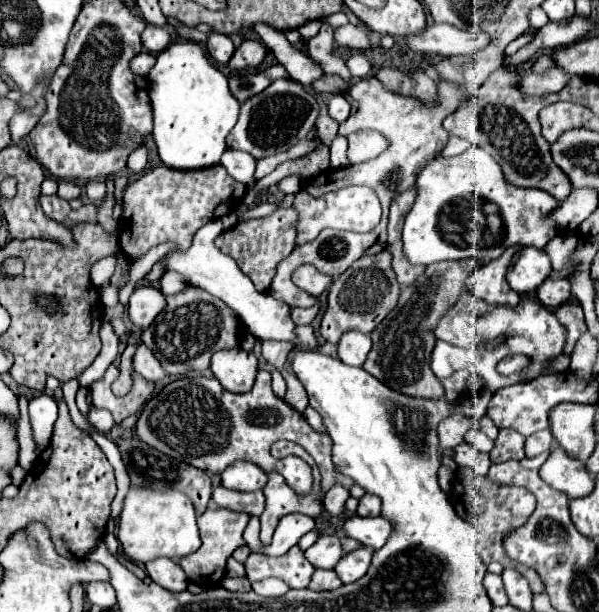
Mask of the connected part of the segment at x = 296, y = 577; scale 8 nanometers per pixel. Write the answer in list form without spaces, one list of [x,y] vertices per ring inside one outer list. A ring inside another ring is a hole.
[[[295,545],[281,557],[271,557],[263,553],[251,553],[245,561],[247,579],[251,583],[263,581],[267,577],[283,579],[291,589],[303,589],[309,585],[315,567],[305,559],[303,551]]]

